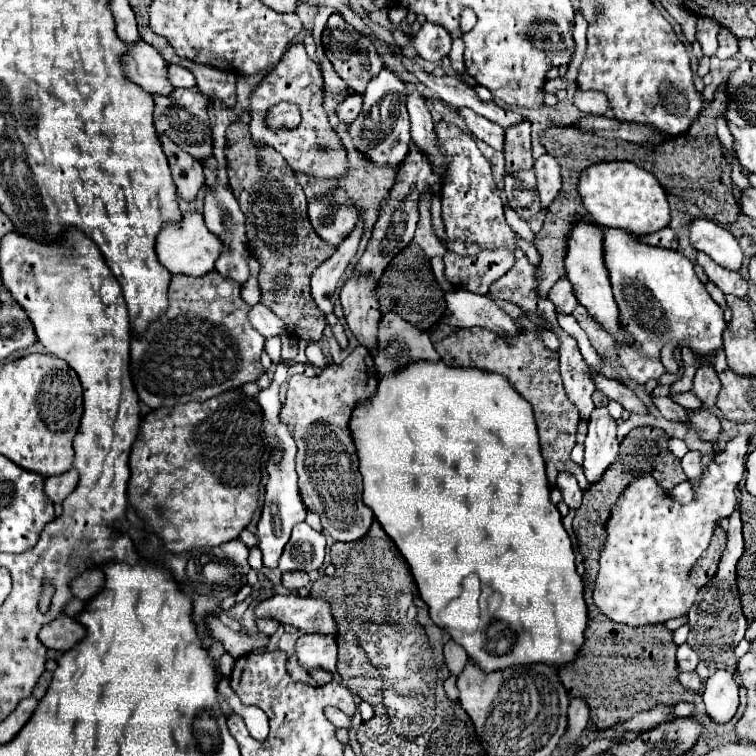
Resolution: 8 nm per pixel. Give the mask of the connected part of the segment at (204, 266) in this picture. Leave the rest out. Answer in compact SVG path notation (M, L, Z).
M190 211L184 215L184 221L180 227L174 225L166 225L158 239L156 239L156 253L160 263L174 275L184 273L184 275L192 275L192 277L202 277L204 273L214 269L214 263L218 259L218 255L222 253L222 239L218 239L218 235L214 235L200 213Z

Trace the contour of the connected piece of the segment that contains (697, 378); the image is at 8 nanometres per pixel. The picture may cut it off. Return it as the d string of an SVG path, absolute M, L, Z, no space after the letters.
M698 367L696 375L694 375L692 393L706 407L714 407L716 405L716 399L718 399L718 393L720 393L720 379L718 379L714 367Z

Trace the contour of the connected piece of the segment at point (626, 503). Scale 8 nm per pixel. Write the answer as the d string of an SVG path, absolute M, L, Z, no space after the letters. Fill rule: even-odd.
M738 435L730 439L720 455L708 465L708 471L703 472L700 479L694 483L696 496L690 504L680 505L674 501L652 475L642 475L636 483L630 483L616 505L612 507L612 515L606 523L606 543L600 553L600 571L596 577L594 603L598 609L608 615L616 623L628 625L644 625L644 623L662 623L672 617L680 617L688 613L694 603L698 589L688 581L688 571L696 563L696 559L708 549L714 525L730 516L736 507L736 487L744 473L744 459L748 453L750 437Z

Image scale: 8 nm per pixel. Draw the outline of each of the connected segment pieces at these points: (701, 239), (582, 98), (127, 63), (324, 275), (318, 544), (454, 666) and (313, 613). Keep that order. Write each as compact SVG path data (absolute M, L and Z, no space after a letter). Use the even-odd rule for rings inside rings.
M702 217L688 219L688 239L690 245L698 251L704 251L718 265L738 271L742 265L742 249L736 237L720 227L718 223Z
M576 89L574 105L584 113L604 115L606 109L608 109L608 97L604 93L598 93L598 91L580 91L580 89Z
M142 39L134 43L134 47L126 45L126 53L122 55L126 75L152 95L170 95L174 89L166 77L166 65L168 63L162 59L162 55Z
M362 221L356 225L356 229L340 243L336 253L322 263L314 275L312 275L312 297L322 313L330 313L334 307L334 291L338 287L338 281L342 279L350 259L354 257L358 243L362 235Z
M298 523L292 529L292 537L284 547L278 567L282 571L320 569L324 563L324 549L326 549L326 537L314 531L308 523Z
M448 641L444 645L444 657L446 657L446 665L448 665L452 675L460 675L464 665L466 665L466 661L468 661L466 651L458 643L454 643L454 641Z
M274 595L264 599L254 609L258 617L270 617L280 623L292 625L302 633L326 633L336 635L336 623L330 613L330 605L324 599L316 597L298 597L298 595Z

